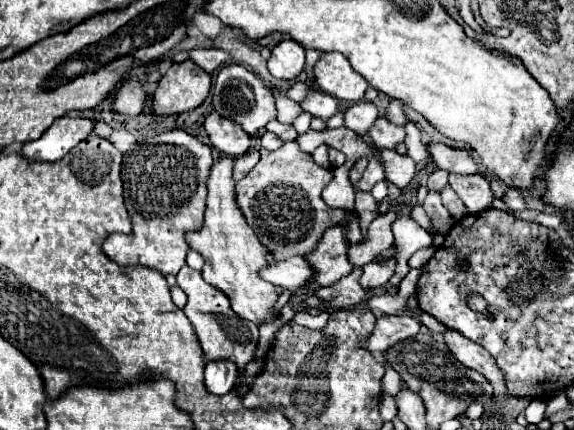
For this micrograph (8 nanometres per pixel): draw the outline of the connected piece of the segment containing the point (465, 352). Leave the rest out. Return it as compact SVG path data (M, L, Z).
M449 329L443 333L443 339L445 339L445 345L449 347L449 351L465 365L465 367L471 367L471 369L477 369L479 373L483 373L495 387L495 395L505 395L505 397L511 397L509 393L505 393L505 383L503 383L503 377L501 377L501 371L495 367L495 361L493 357L477 343L469 341L467 337L463 337L459 331L455 329Z

